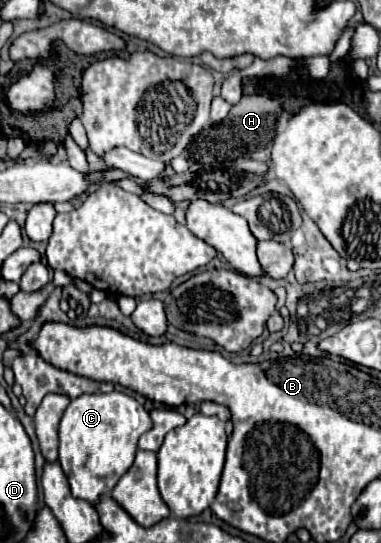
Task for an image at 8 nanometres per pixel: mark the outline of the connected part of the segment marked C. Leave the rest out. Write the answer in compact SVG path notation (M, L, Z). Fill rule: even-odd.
M124 392L84 394L74 398L58 426L60 464L68 476L72 496L90 504L102 494L110 494L116 482L126 474L138 450L138 438L152 426L150 414L132 396Z

